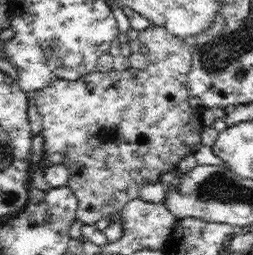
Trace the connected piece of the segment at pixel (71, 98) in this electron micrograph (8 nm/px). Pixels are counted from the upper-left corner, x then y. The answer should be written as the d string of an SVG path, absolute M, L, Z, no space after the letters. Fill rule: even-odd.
M155 25L141 31L139 38L149 48L147 71L131 68L121 72L114 69L105 73L93 71L76 81L55 79L33 94L35 107L42 117L44 160L47 164L62 163L68 167L68 186L79 200L77 217L85 225L120 212L128 201L139 197L139 185L143 181L158 181L161 173L176 171L179 161L193 154L195 145L201 143L204 125L198 118L198 111L187 102L186 80L192 68L194 46ZM127 75L141 75L141 81L133 83L131 89L123 89Z

